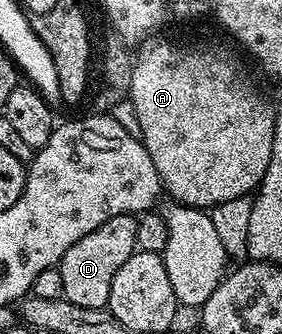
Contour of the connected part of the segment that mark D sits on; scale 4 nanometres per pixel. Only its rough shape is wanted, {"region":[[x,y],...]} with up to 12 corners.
{"region":[[113,216],[59,261],[63,297],[104,309],[137,249],[137,218]]}

